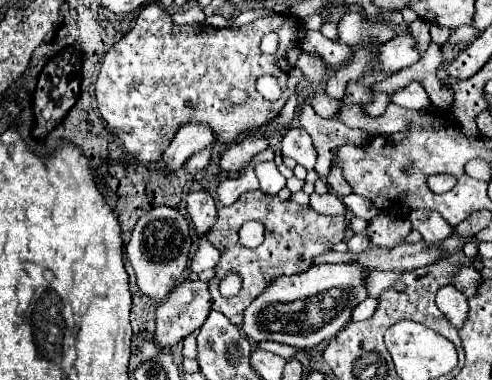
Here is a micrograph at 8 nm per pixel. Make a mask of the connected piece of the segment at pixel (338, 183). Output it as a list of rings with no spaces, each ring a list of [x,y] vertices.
[[[335,166],[331,168],[331,174],[327,176],[327,180],[325,180],[327,184],[329,184],[329,188],[337,194],[337,196],[347,196],[347,194],[351,194],[351,190],[349,190],[349,184],[345,182],[345,178],[343,178],[343,174],[341,174],[341,170],[337,170]]]

